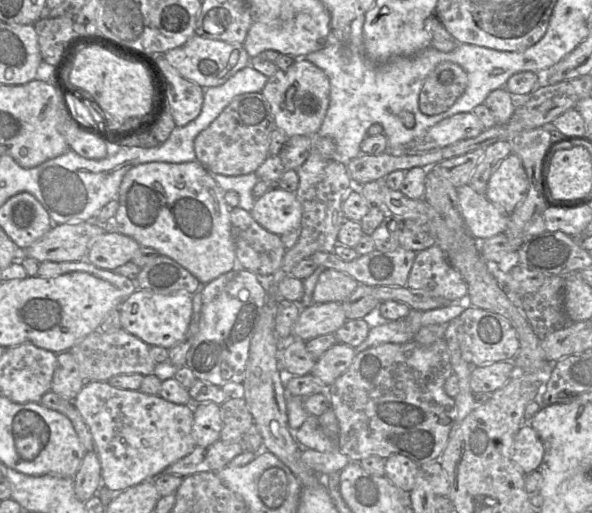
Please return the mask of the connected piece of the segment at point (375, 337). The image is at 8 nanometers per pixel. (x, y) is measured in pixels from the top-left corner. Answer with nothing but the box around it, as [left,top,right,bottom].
[355,301,473,353]

